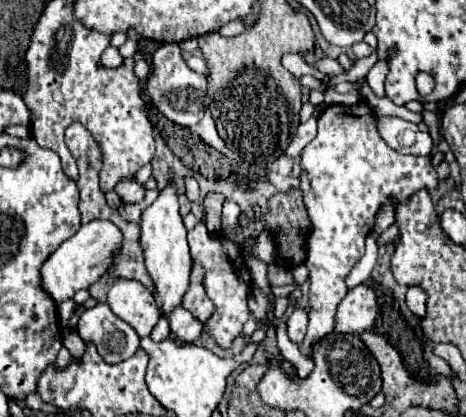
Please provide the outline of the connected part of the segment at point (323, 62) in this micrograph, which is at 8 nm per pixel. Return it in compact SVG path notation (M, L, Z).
M321 57L321 59L317 59L317 61L315 61L315 67L317 67L321 73L327 73L327 75L339 75L339 73L345 71L345 69L343 69L335 59L331 59L331 57Z

